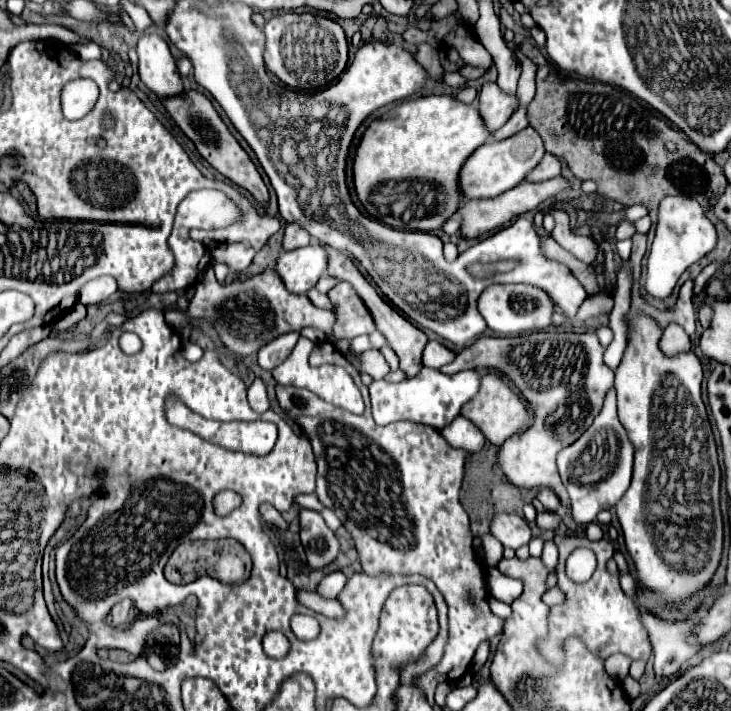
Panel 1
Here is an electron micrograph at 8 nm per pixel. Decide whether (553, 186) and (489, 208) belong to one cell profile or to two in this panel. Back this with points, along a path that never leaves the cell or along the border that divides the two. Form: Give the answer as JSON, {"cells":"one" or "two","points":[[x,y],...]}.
{"cells":"one","points":[[521,195]]}

